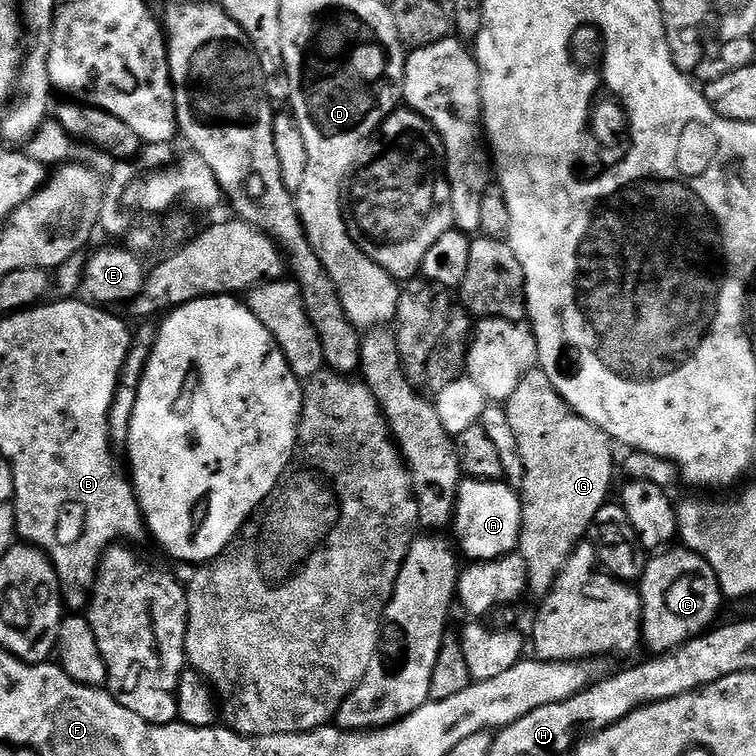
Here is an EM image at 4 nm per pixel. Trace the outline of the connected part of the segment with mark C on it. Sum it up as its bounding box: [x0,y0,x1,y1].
[638,546,726,654]

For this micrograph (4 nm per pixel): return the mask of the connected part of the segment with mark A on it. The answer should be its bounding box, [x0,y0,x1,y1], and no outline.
[455,479,522,561]

